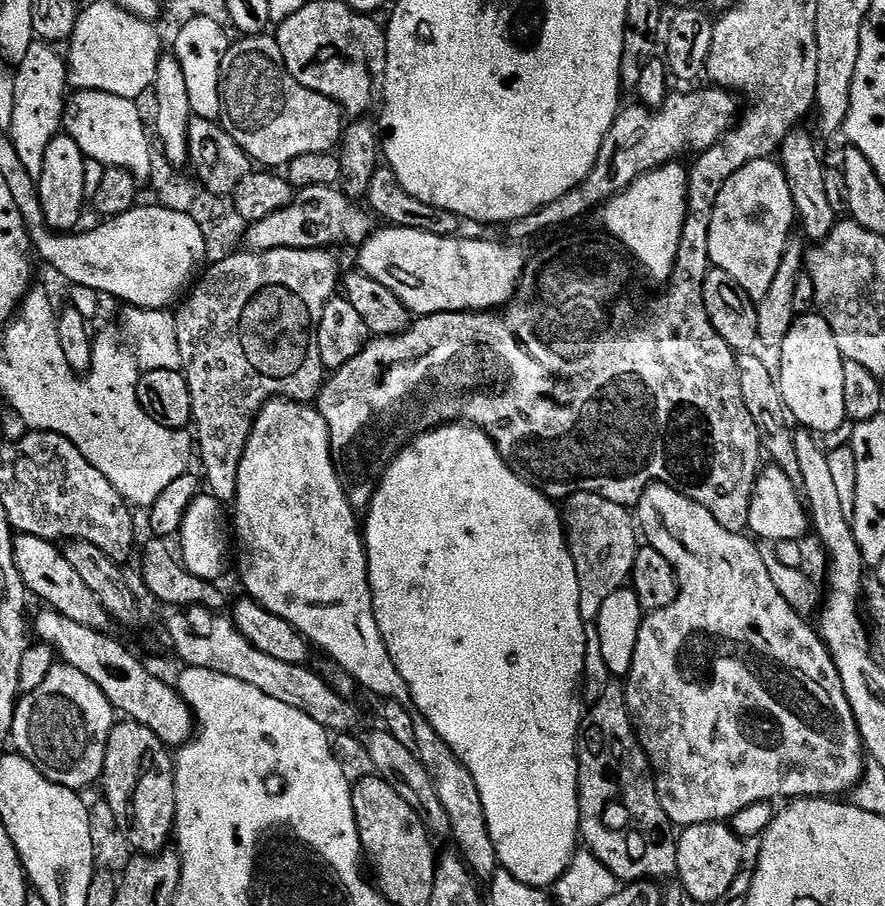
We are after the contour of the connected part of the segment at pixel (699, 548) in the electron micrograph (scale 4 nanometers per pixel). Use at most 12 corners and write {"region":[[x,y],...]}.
{"region":[[651,483],[624,693],[681,829],[840,798],[866,749],[747,535]]}

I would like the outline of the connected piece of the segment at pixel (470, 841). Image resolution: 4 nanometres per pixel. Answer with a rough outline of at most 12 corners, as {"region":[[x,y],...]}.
{"region":[[414,715],[426,766],[450,834],[477,881],[498,861],[482,794],[458,754]]}

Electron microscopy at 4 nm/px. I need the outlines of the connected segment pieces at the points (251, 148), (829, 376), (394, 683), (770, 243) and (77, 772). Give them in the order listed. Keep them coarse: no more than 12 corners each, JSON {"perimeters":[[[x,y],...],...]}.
{"perimeters":[[[275,35],[229,43],[222,126],[280,170],[331,152],[346,116],[286,70]],[[819,314],[778,349],[789,417],[813,434],[848,420],[845,359]],[[319,407],[252,423],[234,501],[251,599],[408,706]],[[779,163],[722,186],[713,265],[766,298],[796,223]],[[53,663],[16,705],[11,743],[50,782],[104,774],[114,709]]]}

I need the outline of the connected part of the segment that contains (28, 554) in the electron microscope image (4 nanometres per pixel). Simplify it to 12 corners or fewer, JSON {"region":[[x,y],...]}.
{"region":[[20,534],[18,574],[41,605],[107,629],[108,611],[53,541]]}

